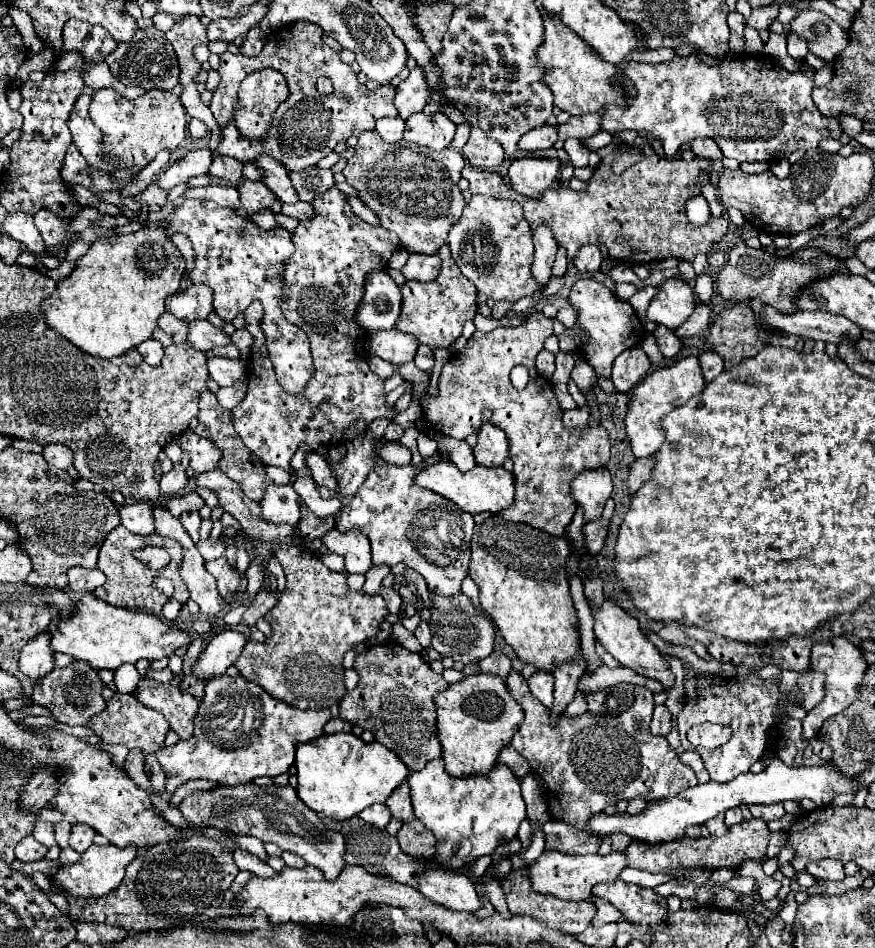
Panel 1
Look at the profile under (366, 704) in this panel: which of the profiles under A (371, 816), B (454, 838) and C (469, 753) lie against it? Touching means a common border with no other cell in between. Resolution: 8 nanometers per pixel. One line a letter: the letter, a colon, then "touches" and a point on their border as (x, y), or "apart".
A: apart
B: touches (425, 764)
C: touches (435, 719)

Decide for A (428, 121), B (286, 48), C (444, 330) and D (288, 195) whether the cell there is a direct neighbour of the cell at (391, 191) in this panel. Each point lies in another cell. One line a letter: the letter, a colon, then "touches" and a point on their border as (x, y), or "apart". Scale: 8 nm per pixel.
A: touches (425, 146)
B: touches (365, 131)
C: touches (441, 246)
D: apart

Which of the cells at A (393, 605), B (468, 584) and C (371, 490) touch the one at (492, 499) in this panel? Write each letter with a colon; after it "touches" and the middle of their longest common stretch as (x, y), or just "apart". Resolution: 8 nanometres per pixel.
A: apart
B: apart
C: touches (437, 493)

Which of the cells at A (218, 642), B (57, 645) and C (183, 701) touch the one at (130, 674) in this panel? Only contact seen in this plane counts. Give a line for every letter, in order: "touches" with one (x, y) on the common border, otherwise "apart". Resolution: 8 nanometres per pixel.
A: apart
B: touches (124, 664)
C: touches (137, 684)

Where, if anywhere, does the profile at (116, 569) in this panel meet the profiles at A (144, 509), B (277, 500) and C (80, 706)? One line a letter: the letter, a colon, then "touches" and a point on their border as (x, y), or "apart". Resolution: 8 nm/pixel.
A: touches (134, 532)
B: apart
C: apart

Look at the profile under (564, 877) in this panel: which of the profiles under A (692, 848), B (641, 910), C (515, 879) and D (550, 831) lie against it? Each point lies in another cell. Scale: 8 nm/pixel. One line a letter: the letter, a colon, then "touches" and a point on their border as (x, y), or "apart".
A: touches (626, 858)
B: touches (602, 882)
C: touches (552, 894)
D: touches (569, 854)

